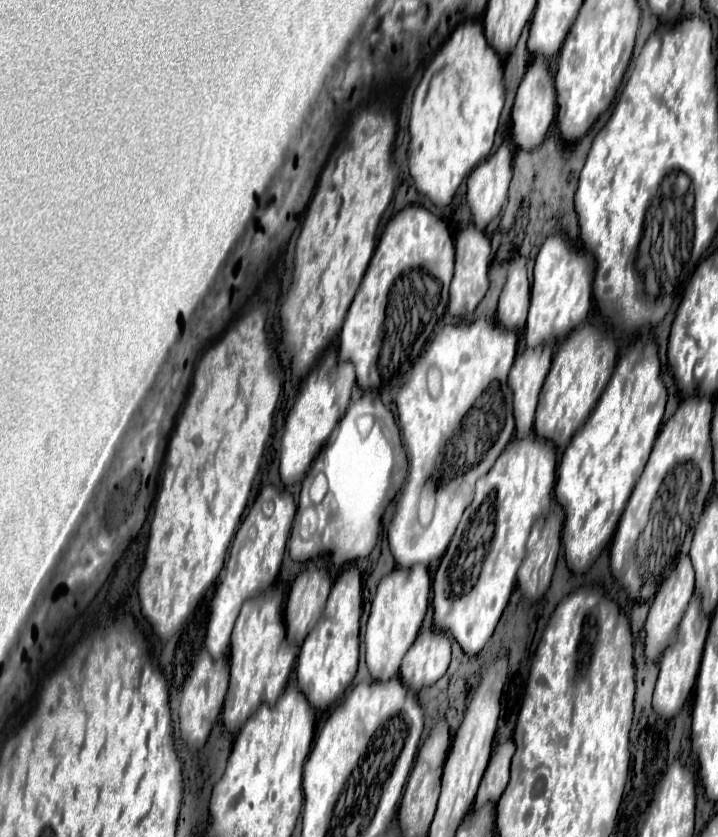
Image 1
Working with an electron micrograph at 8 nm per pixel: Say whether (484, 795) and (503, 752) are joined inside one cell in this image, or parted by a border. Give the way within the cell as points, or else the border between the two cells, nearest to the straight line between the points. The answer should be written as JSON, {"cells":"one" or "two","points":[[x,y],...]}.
{"cells":"one","points":[[494,788]]}

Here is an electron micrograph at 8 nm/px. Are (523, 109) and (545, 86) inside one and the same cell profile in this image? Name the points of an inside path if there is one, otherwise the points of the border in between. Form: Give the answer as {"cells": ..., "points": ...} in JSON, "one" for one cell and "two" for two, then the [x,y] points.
{"cells":"one","points":[[529,113]]}

